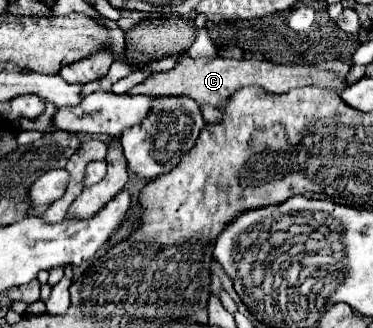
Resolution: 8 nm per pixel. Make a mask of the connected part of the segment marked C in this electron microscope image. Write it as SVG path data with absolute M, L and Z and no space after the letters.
M184 57L174 69L170 71L162 71L152 75L146 83L134 87L130 91L130 95L136 93L144 93L144 95L188 95L192 99L196 99L200 105L210 105L210 107L218 107L224 109L224 105L228 103L228 99L240 91L246 85L256 85L260 89L264 89L266 93L286 93L292 87L302 87L302 85L318 85L318 87L328 87L334 91L344 91L346 83L342 79L336 77L336 73L320 69L318 65L276 65L270 61L258 61L258 59L222 59L222 57L202 57L202 59L192 59L192 57Z

